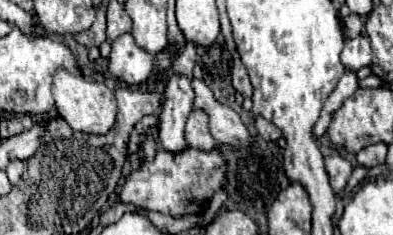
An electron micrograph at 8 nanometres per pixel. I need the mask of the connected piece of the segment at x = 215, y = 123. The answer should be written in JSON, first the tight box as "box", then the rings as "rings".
{"box":[191,78,253,146],"rings":[[[193,78],[191,86],[195,90],[195,108],[203,108],[209,114],[209,130],[219,144],[253,146],[249,130],[233,108],[219,104],[203,80]]]}

